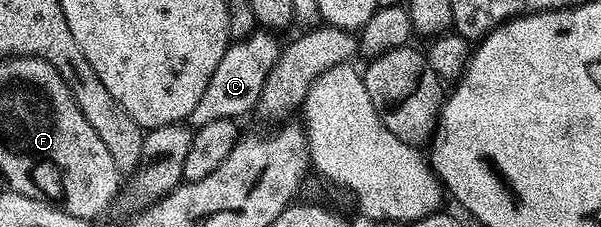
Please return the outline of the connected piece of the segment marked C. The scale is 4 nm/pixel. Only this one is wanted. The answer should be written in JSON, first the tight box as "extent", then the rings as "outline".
{"extent":[191,31,281,128],"outline":[[[257,31],[245,39],[230,44],[192,113],[191,121],[196,128],[205,127],[215,120],[235,119],[238,118],[237,115],[252,112],[256,108],[267,73],[277,63],[281,52],[274,39],[276,38],[268,32]]]}

